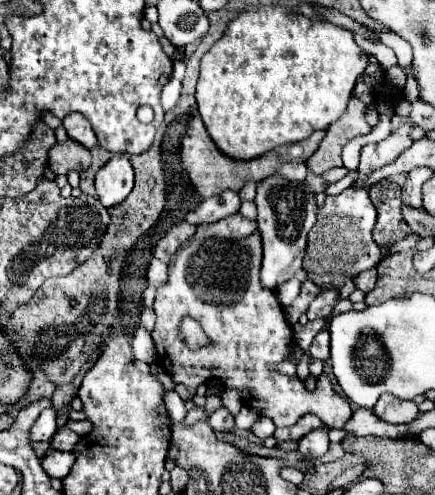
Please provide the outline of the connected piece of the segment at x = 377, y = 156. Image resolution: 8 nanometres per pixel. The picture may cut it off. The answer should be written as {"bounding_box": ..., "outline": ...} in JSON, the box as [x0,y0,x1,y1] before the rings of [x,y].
{"bounding_box":[356,119,414,181],"outline":[[[406,119],[406,123],[400,129],[396,129],[388,139],[380,141],[380,143],[366,145],[362,149],[356,181],[366,181],[370,177],[370,173],[374,173],[376,169],[392,163],[404,149],[408,149],[412,145],[412,139],[408,135],[412,127],[414,127],[412,121]]]}

